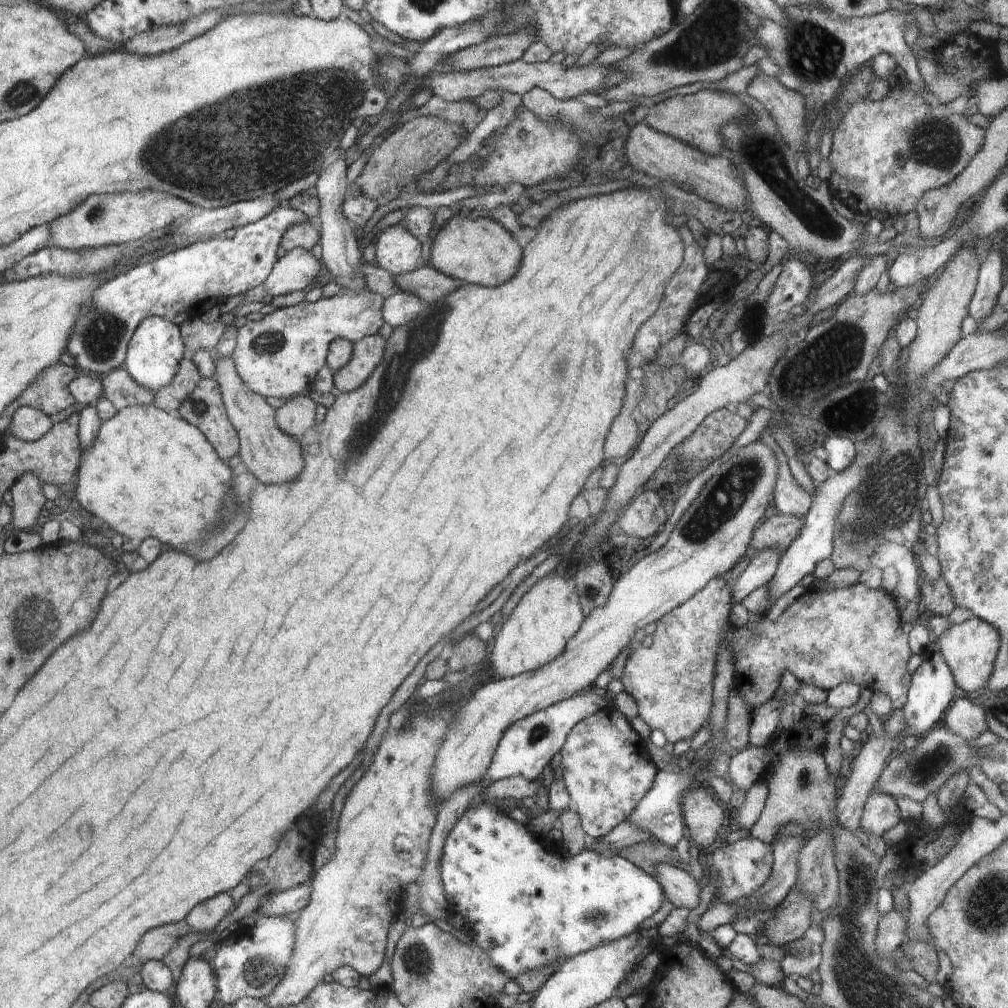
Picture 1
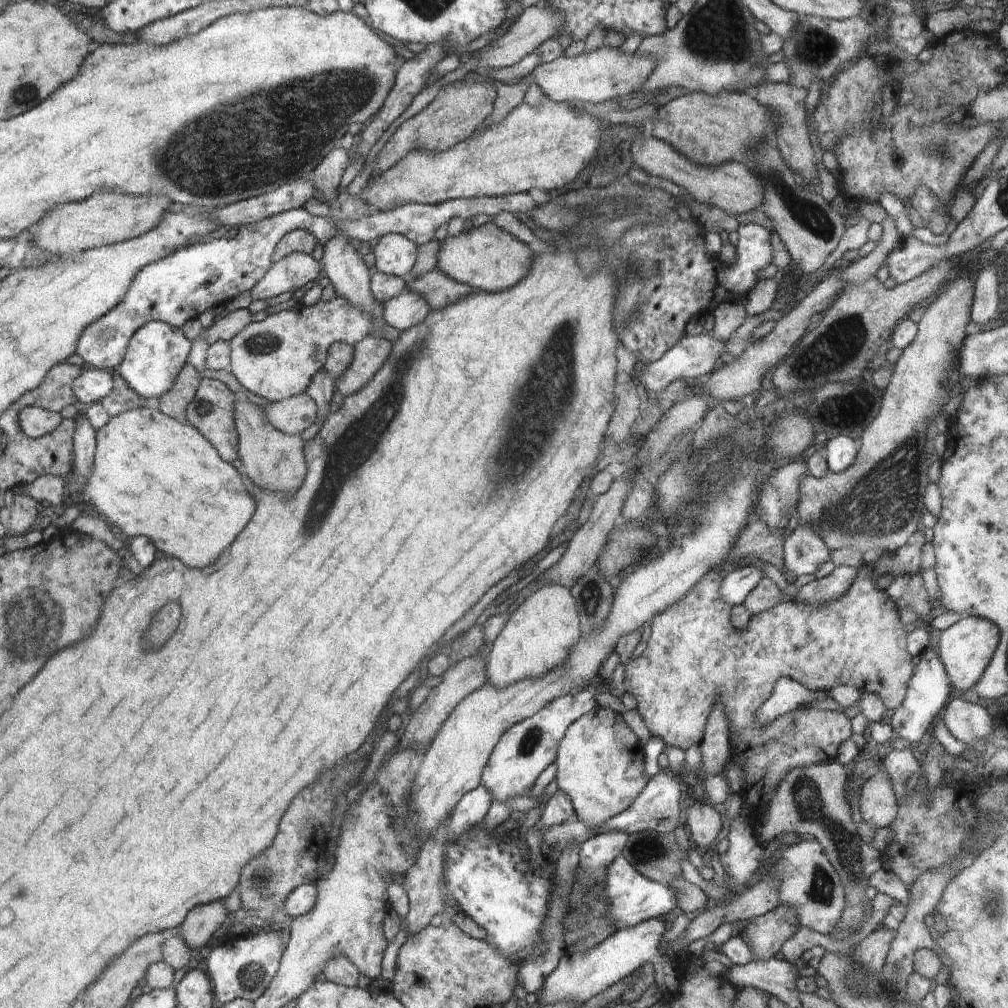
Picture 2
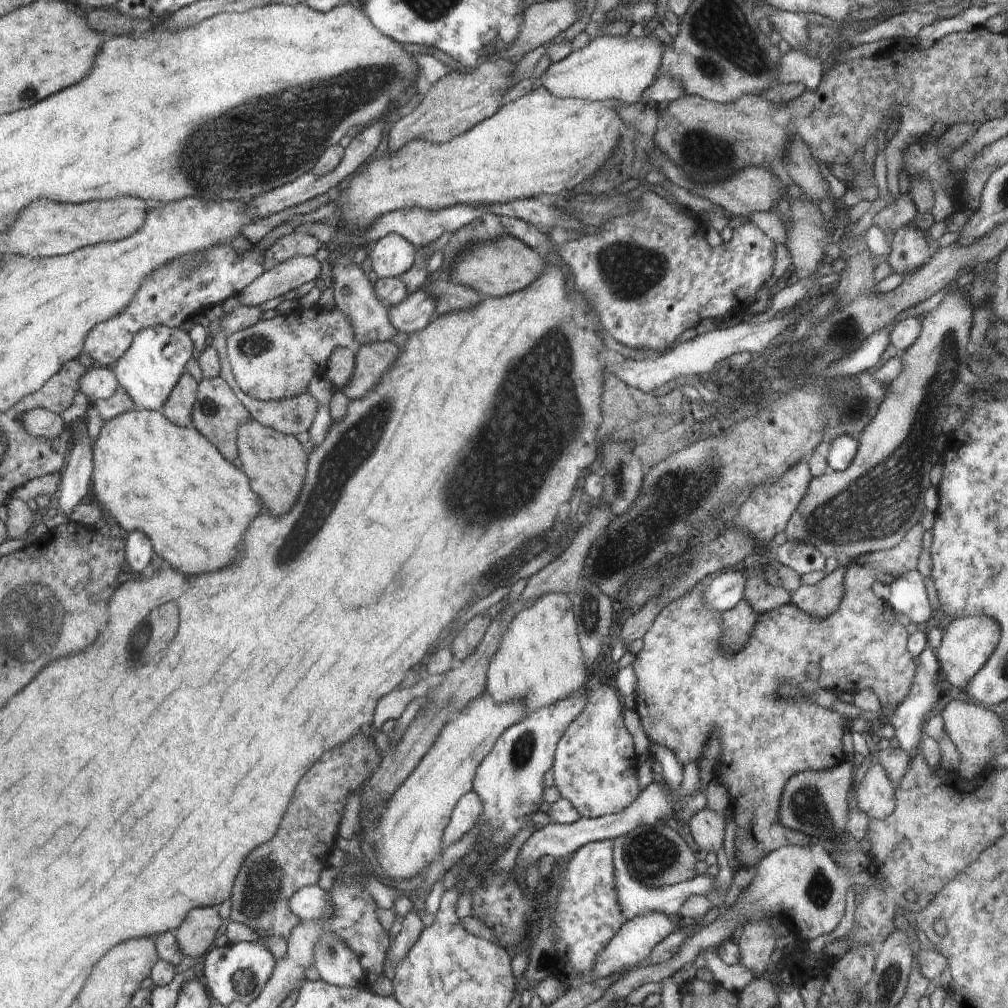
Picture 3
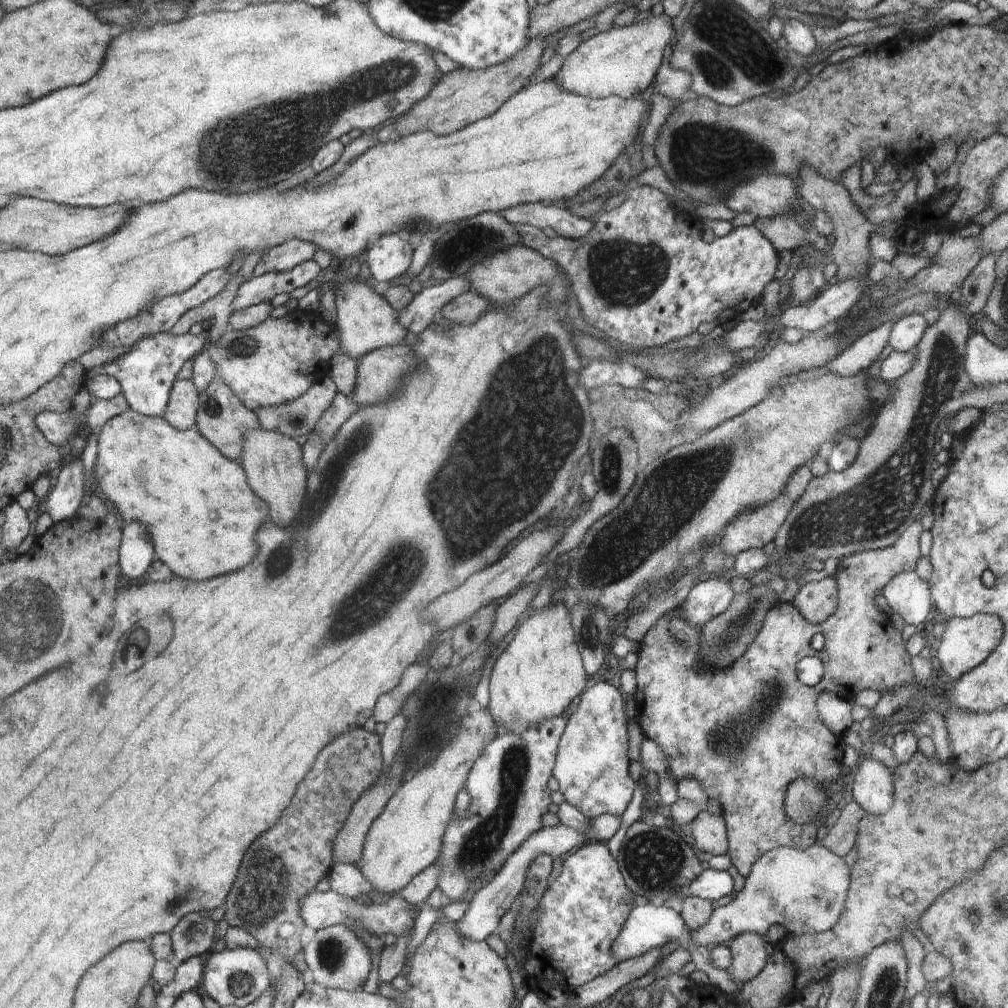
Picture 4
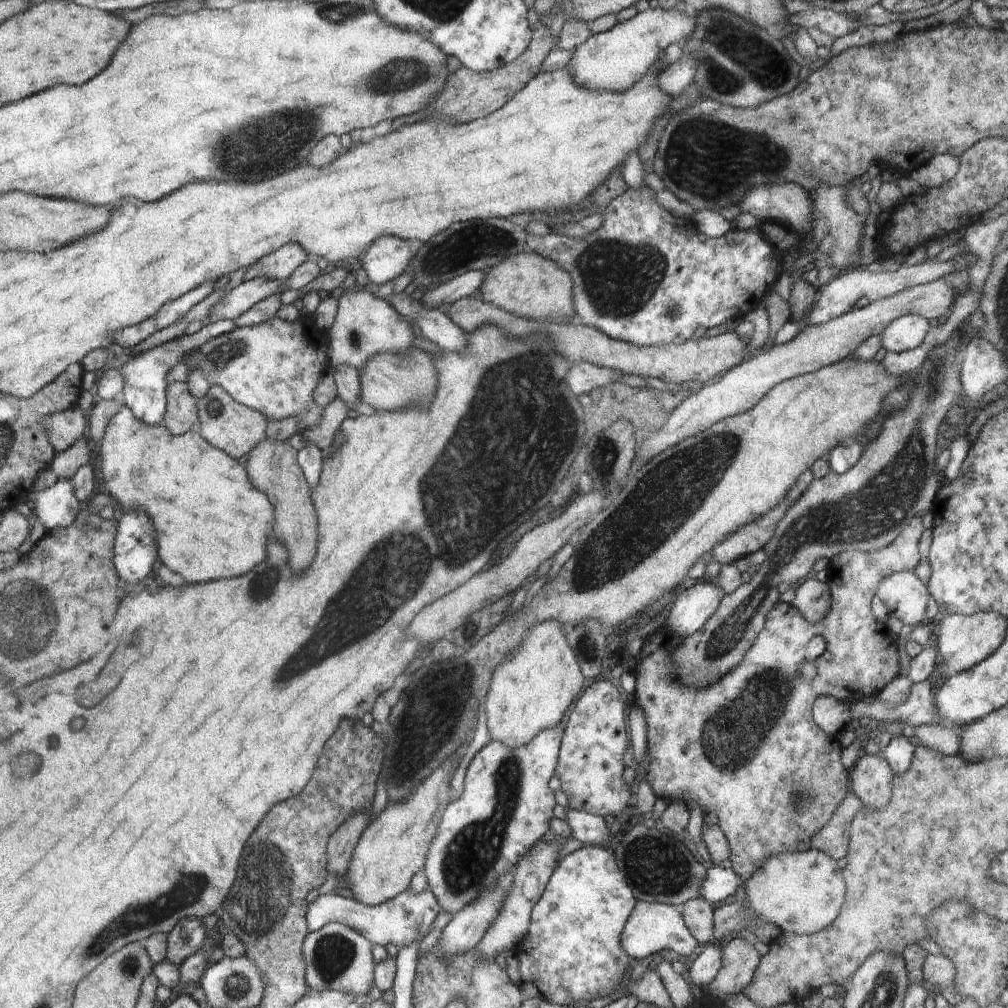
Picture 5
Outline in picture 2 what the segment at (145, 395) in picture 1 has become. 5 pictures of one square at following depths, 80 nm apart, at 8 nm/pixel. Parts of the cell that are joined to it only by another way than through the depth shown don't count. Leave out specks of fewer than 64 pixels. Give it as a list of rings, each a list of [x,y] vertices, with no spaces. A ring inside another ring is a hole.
[[[115,371],[110,392],[104,398],[101,398],[99,403],[104,406],[111,417],[127,410],[143,407],[146,404],[146,399],[139,397],[138,393],[134,392]]]

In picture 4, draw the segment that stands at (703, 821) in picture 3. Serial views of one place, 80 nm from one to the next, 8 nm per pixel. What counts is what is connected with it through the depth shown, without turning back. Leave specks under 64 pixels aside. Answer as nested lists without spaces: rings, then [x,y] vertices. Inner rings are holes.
[[[706,810],[698,813],[698,816],[690,823],[689,836],[700,850],[710,852],[713,855],[727,852],[727,826],[723,816],[710,814]]]

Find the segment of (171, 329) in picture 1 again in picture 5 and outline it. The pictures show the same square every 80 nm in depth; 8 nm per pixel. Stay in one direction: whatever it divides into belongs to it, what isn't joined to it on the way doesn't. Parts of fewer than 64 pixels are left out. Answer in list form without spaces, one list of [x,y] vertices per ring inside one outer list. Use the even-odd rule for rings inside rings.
[[[230,319],[217,320],[204,326],[198,332],[191,335],[182,335],[177,339],[163,343],[147,351],[132,356],[119,368],[124,379],[123,391],[121,392],[122,402],[133,411],[133,413],[149,425],[160,425],[168,410],[168,385],[166,376],[168,371],[175,364],[180,363],[187,355],[200,349],[205,342],[217,336],[230,332],[235,326],[235,322]]]

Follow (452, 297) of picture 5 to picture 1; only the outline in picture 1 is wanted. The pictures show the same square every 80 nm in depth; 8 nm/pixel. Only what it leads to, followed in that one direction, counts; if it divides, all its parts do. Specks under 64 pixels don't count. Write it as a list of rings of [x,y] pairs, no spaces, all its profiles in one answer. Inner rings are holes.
[[[398,291],[384,300],[384,319],[386,324],[397,327],[408,324],[422,309],[424,303],[408,291]]]

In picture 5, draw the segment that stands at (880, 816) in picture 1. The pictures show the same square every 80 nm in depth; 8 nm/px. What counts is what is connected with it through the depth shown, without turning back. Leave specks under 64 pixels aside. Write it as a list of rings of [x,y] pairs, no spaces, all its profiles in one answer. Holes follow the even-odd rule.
[[[880,751],[859,756],[849,771],[850,792],[864,805],[882,810],[892,798],[894,772]]]

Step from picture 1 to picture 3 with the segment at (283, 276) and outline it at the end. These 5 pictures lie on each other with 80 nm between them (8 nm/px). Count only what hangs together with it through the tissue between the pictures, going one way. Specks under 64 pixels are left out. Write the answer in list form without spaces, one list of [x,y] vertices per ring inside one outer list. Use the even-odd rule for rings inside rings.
[[[296,255],[266,270],[238,296],[242,305],[259,307],[262,302],[282,296],[294,288],[315,280],[320,274],[321,263],[314,257]]]

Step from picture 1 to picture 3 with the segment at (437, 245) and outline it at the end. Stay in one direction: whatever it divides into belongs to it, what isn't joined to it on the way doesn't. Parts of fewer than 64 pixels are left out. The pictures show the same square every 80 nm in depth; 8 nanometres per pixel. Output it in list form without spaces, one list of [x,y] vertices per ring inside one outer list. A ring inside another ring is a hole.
[[[508,233],[490,242],[482,241],[473,248],[466,249],[461,257],[453,262],[453,268],[449,268],[448,276],[454,275],[461,285],[488,297],[501,297],[525,289],[536,281],[548,266],[533,247]]]

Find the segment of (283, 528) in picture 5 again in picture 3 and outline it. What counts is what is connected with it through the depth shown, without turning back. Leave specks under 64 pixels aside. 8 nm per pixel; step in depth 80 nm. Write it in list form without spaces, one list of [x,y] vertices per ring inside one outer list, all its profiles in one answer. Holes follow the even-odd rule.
[[[254,417],[241,422],[237,438],[242,468],[254,482],[266,509],[275,515],[287,513],[293,508],[298,494],[304,488],[308,476],[308,449],[294,435],[287,435],[259,423]]]

